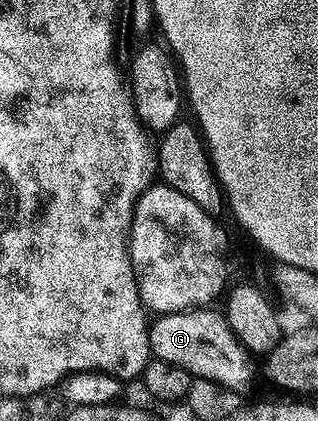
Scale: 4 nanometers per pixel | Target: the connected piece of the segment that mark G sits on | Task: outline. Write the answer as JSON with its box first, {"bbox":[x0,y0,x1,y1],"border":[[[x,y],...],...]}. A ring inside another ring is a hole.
{"bbox":[149,306,254,394],"border":[[[206,306],[191,308],[188,312],[158,315],[149,326],[149,351],[156,359],[171,362],[171,366],[187,370],[194,378],[202,376],[234,394],[240,394],[253,384],[254,357],[235,338],[224,315],[213,310]]]}

